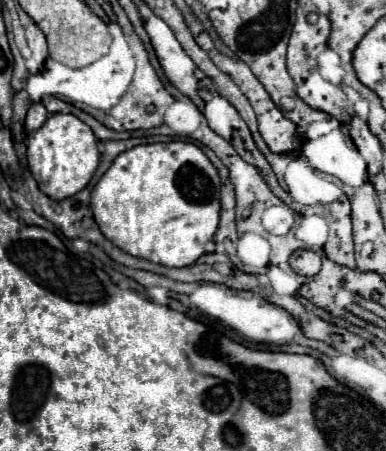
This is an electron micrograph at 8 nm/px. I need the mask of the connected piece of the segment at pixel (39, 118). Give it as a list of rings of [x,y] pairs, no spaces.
[[[32,104],[30,110],[28,110],[28,114],[26,114],[24,126],[26,126],[26,130],[32,134],[32,132],[36,132],[36,130],[46,122],[46,118],[48,118],[46,108],[44,108],[42,104]]]

